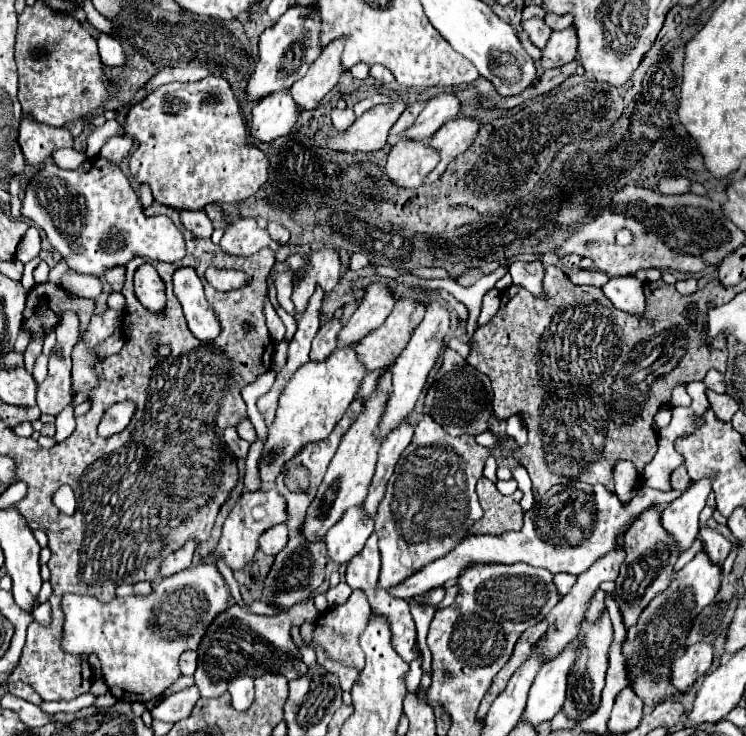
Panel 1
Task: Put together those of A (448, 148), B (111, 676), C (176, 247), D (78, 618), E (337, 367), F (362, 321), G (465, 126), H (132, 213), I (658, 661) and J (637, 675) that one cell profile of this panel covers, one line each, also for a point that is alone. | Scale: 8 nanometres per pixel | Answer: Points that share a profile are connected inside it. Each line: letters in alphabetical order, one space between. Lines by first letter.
A G
B D
C H
E
F
I J

